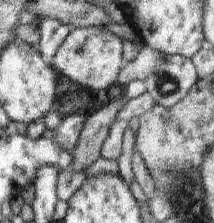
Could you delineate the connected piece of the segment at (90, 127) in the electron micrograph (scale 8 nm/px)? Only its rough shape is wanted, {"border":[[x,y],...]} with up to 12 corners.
{"border":[[129,99],[86,117],[71,169],[83,172],[101,157],[103,143]]}

